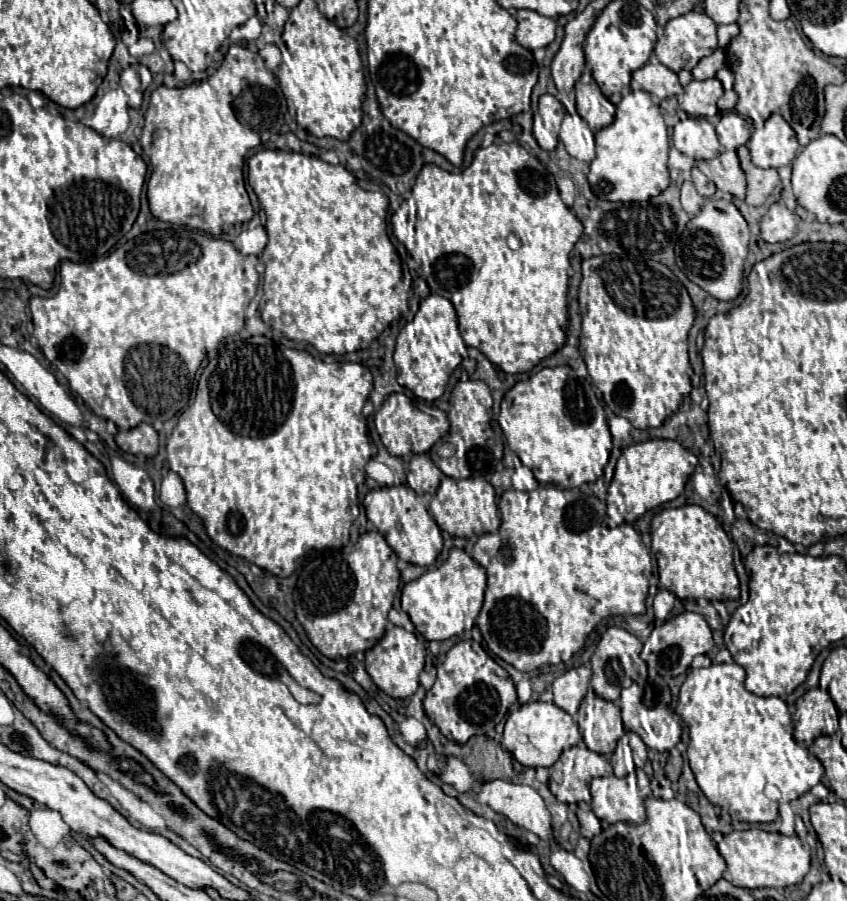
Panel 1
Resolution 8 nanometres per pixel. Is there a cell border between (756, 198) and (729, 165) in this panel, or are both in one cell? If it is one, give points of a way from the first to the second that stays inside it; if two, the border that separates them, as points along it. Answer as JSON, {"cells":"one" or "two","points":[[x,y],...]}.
{"cells":"two","points":[[741,166],[746,176],[746,196],[744,200]]}

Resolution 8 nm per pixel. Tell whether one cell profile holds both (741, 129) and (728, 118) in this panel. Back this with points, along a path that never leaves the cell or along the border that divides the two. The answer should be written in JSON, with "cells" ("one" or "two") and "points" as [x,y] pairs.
{"cells":"one","points":[[736,124]]}

